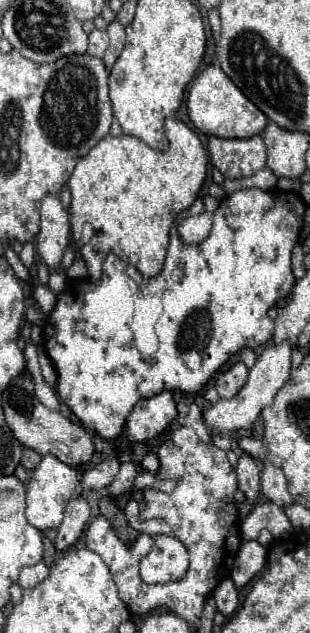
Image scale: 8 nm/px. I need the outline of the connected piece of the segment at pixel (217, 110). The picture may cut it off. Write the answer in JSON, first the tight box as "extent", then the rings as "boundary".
{"extent":[188,66,268,138],"boundary":[[[208,66],[192,82],[188,90],[188,118],[204,134],[218,138],[250,138],[254,134],[262,134],[264,126],[268,126],[268,118],[234,86],[234,82],[218,66]]]}

